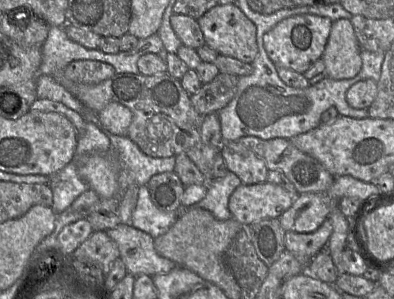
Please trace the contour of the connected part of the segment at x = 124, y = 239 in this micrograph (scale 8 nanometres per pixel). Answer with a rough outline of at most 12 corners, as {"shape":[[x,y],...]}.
{"shape":[[119,223],[106,233],[135,277],[176,266],[157,253],[154,238]]}

